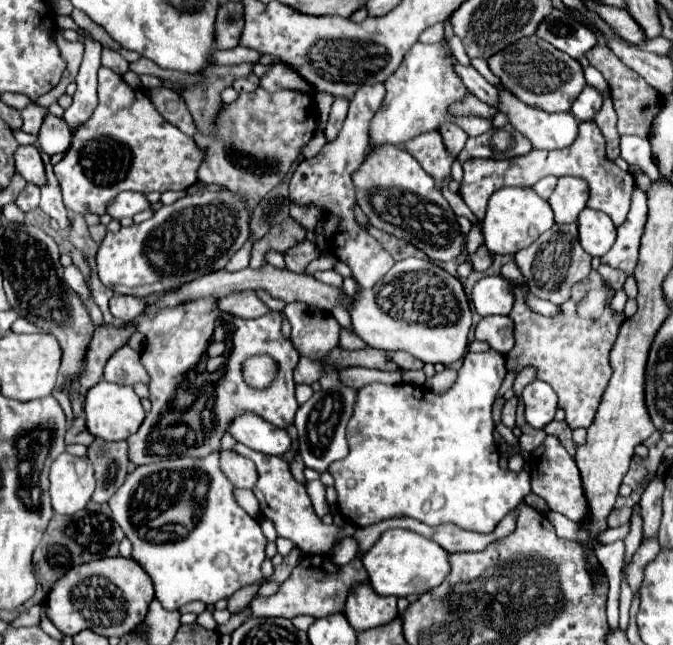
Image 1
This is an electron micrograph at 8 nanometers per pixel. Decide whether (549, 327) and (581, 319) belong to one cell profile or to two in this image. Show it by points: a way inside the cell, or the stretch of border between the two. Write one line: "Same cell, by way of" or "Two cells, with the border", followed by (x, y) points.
Same cell, by way of (554, 327)

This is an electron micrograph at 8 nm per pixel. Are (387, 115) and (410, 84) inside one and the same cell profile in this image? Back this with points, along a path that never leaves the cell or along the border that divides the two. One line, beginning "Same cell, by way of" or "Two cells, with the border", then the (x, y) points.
Same cell, by way of (402, 100)

